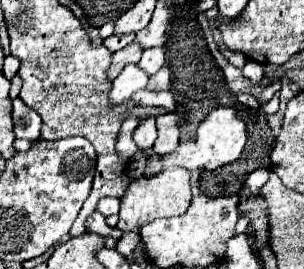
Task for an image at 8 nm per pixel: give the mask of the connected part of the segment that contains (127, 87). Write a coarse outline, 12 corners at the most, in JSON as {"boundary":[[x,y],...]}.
{"boundary":[[127,65],[111,83],[109,103],[121,105],[147,85],[137,65]]}

